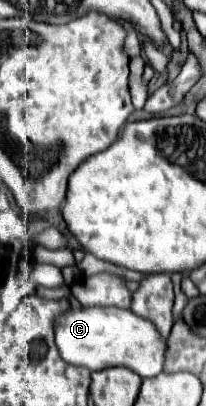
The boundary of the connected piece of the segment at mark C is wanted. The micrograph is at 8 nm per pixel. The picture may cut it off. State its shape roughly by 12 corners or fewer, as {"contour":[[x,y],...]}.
{"contour":[[70,307],[54,319],[60,357],[140,377],[166,339],[130,309]]}

